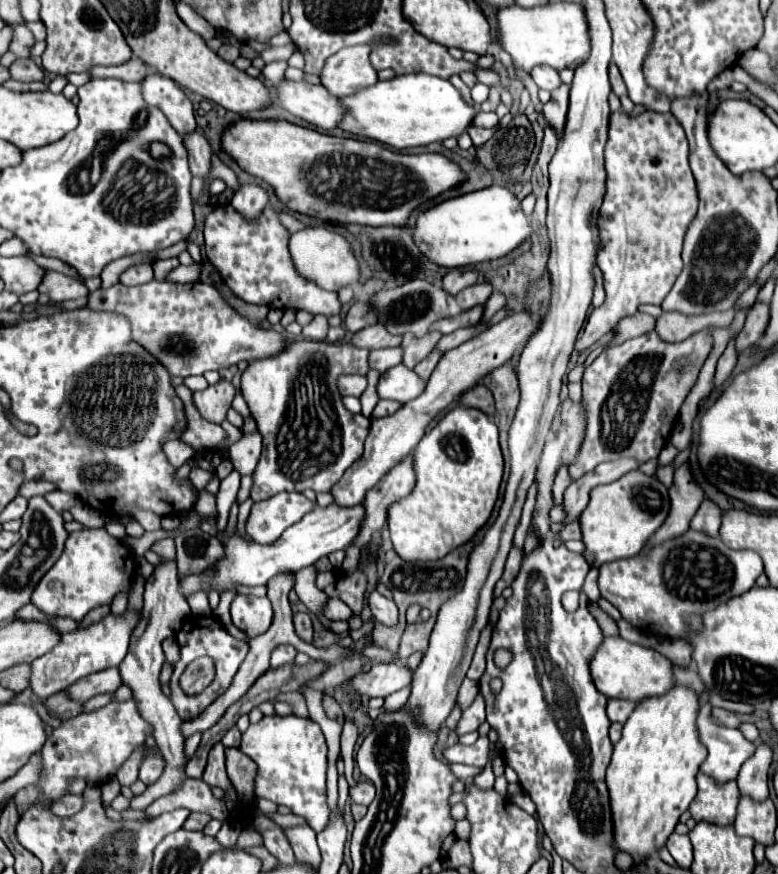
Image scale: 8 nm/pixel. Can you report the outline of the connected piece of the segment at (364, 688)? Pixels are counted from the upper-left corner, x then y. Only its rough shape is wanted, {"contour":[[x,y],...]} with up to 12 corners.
{"contour":[[375,664],[347,686],[347,698],[387,698],[411,682],[411,670]]}

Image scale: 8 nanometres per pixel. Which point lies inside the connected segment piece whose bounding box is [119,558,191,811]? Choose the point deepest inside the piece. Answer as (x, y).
(165, 611)

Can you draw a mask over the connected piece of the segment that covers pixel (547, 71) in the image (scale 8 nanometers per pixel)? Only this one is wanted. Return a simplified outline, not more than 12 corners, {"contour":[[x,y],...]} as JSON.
{"contour":[[547,66],[531,70],[531,78],[543,90],[561,84],[557,70]]}

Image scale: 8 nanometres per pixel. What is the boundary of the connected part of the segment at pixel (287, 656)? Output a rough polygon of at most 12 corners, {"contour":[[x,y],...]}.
{"contour":[[277,646],[271,654],[271,668],[295,660],[293,646]]}

